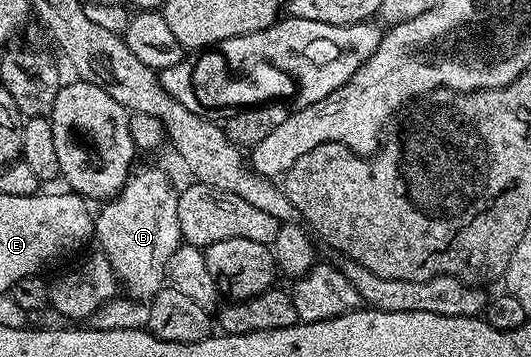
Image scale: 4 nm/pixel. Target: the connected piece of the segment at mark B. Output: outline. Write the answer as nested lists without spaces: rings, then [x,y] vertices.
[[[145,169],[142,173],[134,172],[116,197],[109,198],[100,206],[101,214],[96,214],[95,241],[101,244],[98,245],[100,252],[104,253],[105,258],[111,263],[118,282],[130,298],[152,299],[166,284],[171,255],[183,244],[179,231],[177,194],[178,190],[173,189],[172,179],[163,170]]]

